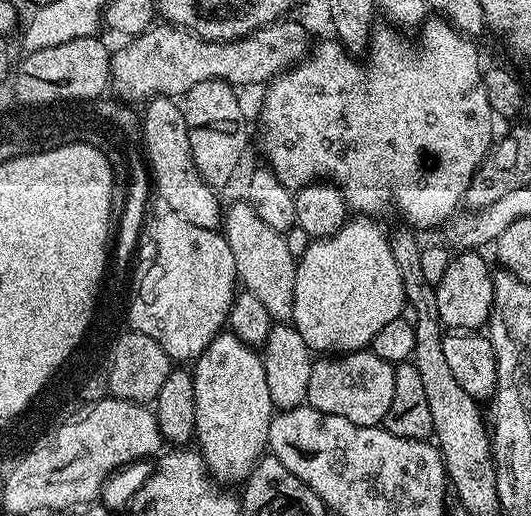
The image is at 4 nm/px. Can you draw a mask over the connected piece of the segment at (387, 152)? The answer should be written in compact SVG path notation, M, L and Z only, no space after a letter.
M429 18L420 25L421 45L418 48L404 40L401 37L404 35L396 27L384 27L374 27L363 66L357 61L360 59L345 51L340 40L330 38L322 44L314 43L304 59L269 81L264 89L265 101L261 104L261 148L265 151L264 163L269 171L275 174L275 178L279 178L279 182L283 182L283 186L287 186L290 190L305 188L308 184L328 182L334 184L343 194L346 205L352 211L354 208L353 212L362 217L381 218L384 212L392 210L394 204L398 214L406 220L402 220L406 225L417 230L433 228L436 224L439 226L448 221L462 207L460 204L465 200L465 191L468 190L473 175L477 173L477 167L484 162L486 154L495 143L495 135L493 136L495 114L491 110L491 102L487 102L487 90L483 86L483 63L481 64L481 56L473 45L476 43L444 18Z

